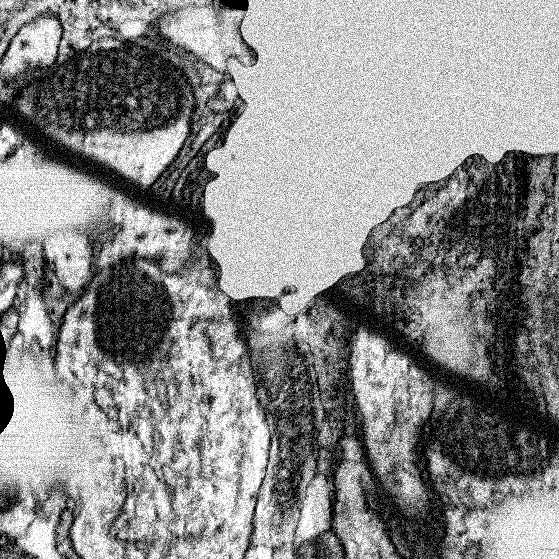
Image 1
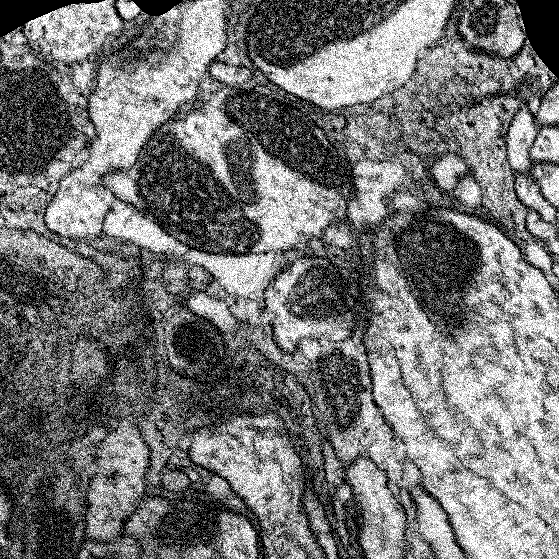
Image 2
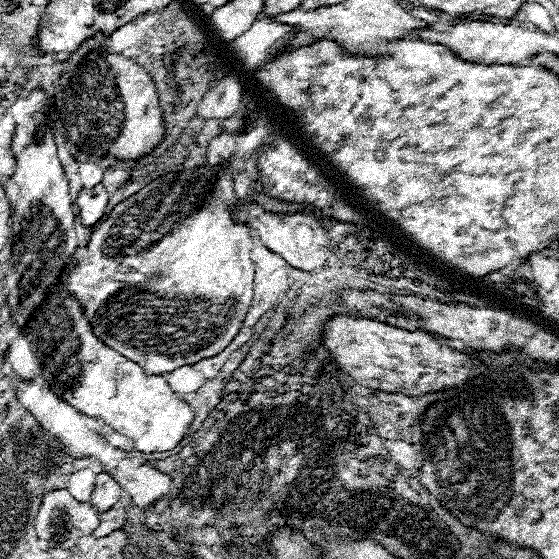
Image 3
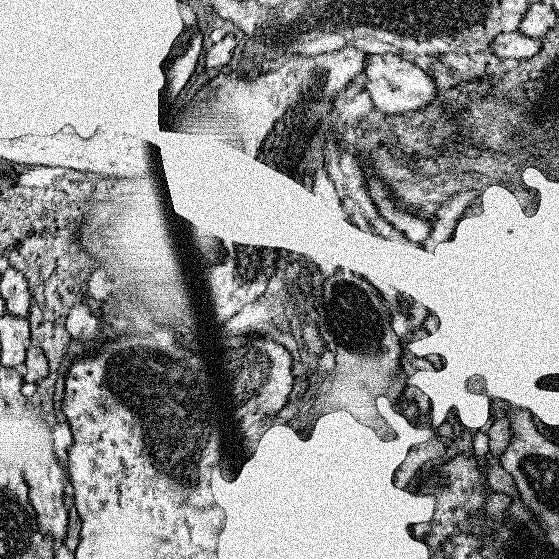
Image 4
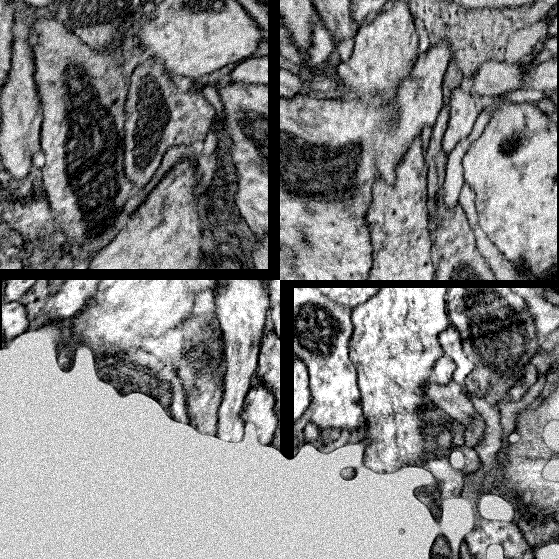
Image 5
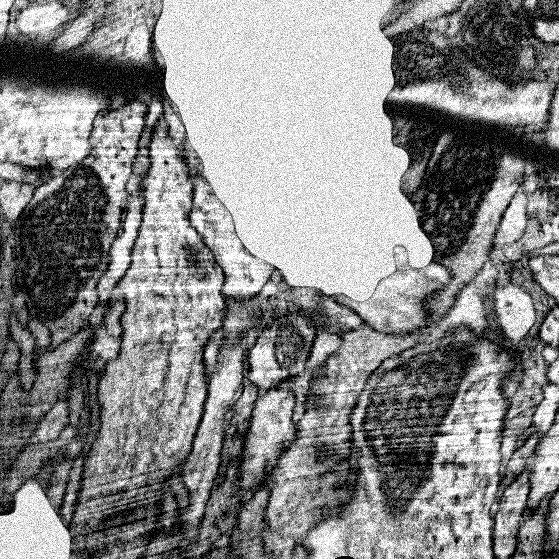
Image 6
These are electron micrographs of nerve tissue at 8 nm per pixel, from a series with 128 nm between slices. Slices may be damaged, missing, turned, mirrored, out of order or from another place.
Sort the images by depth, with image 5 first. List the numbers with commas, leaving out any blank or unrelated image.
5, 6, 4, 2, 1, 3

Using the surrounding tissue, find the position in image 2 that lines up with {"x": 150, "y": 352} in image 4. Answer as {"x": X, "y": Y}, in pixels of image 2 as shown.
{"x": 433, "y": 244}

